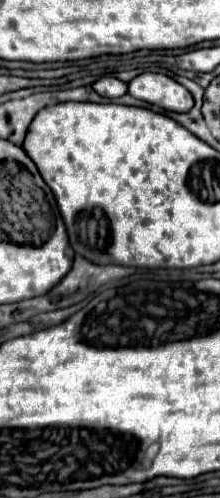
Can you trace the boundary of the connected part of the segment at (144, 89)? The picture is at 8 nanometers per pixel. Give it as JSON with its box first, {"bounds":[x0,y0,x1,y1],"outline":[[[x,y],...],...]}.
{"bounds":[128,72,194,112],"outline":[[[146,72],[136,76],[130,84],[128,84],[128,92],[134,98],[140,98],[144,102],[156,104],[164,110],[172,110],[172,112],[188,112],[194,104],[192,94],[178,84],[176,80],[164,76],[164,74],[154,74],[154,72]]]}

